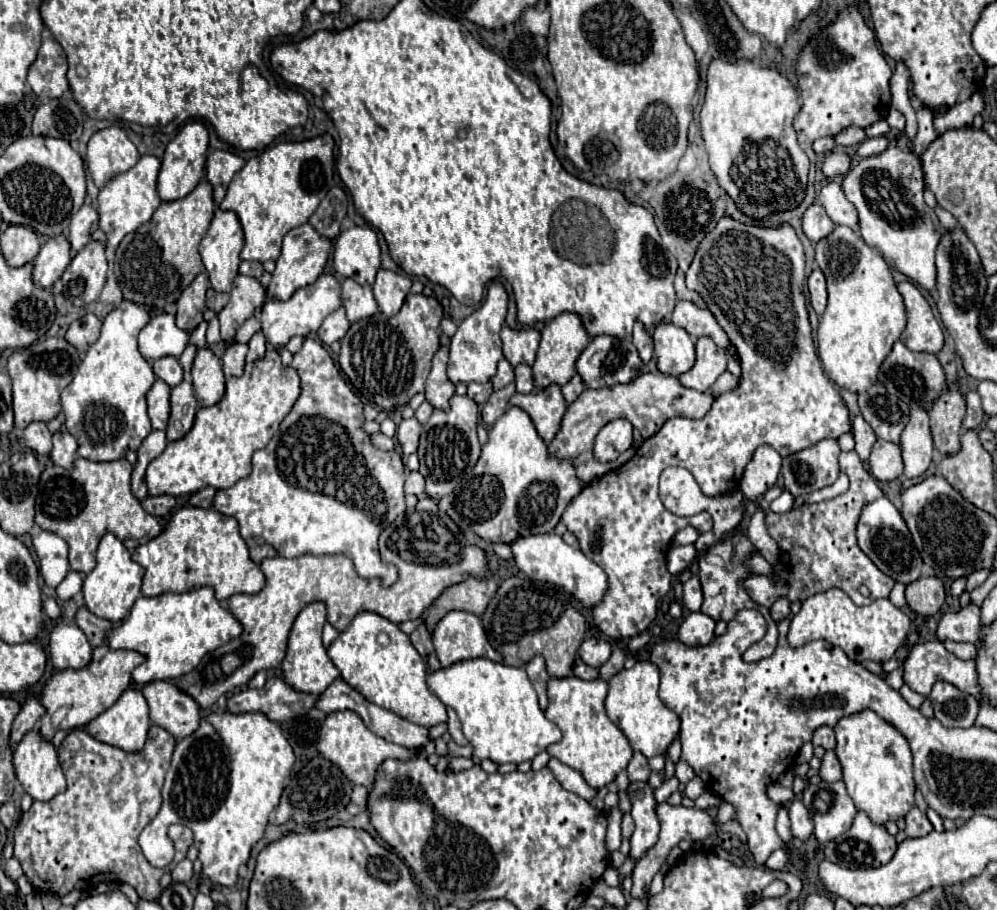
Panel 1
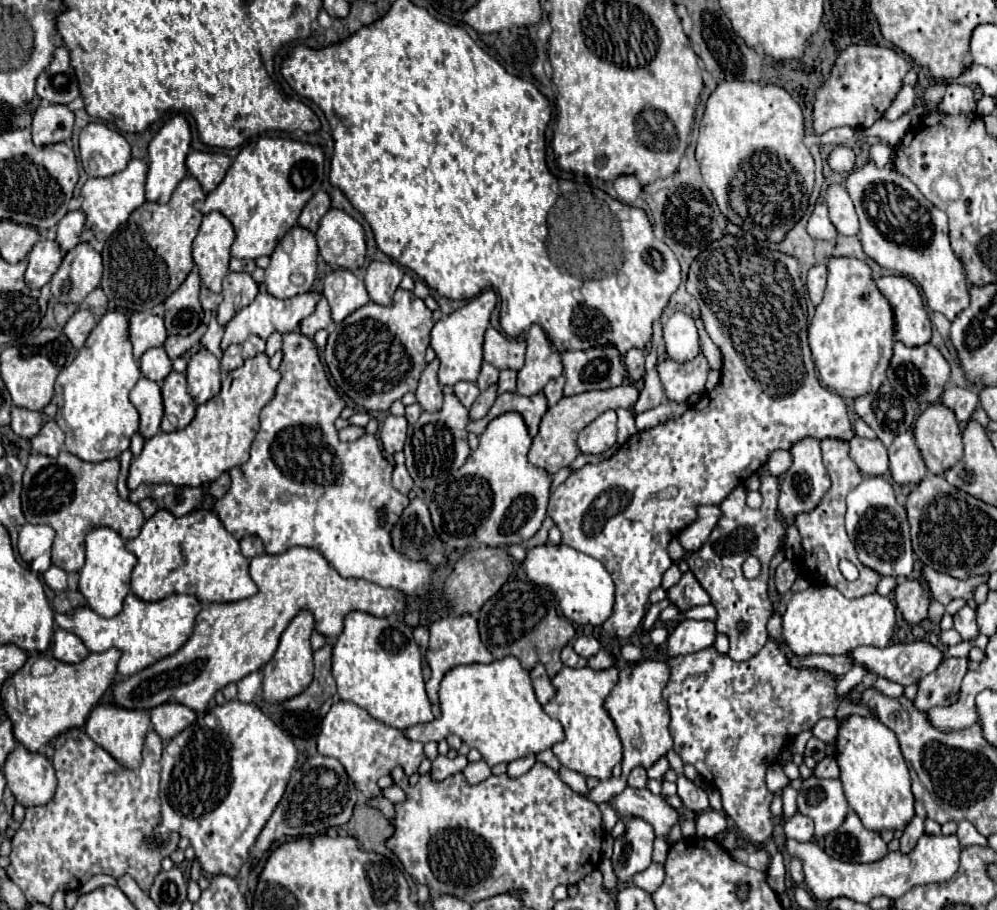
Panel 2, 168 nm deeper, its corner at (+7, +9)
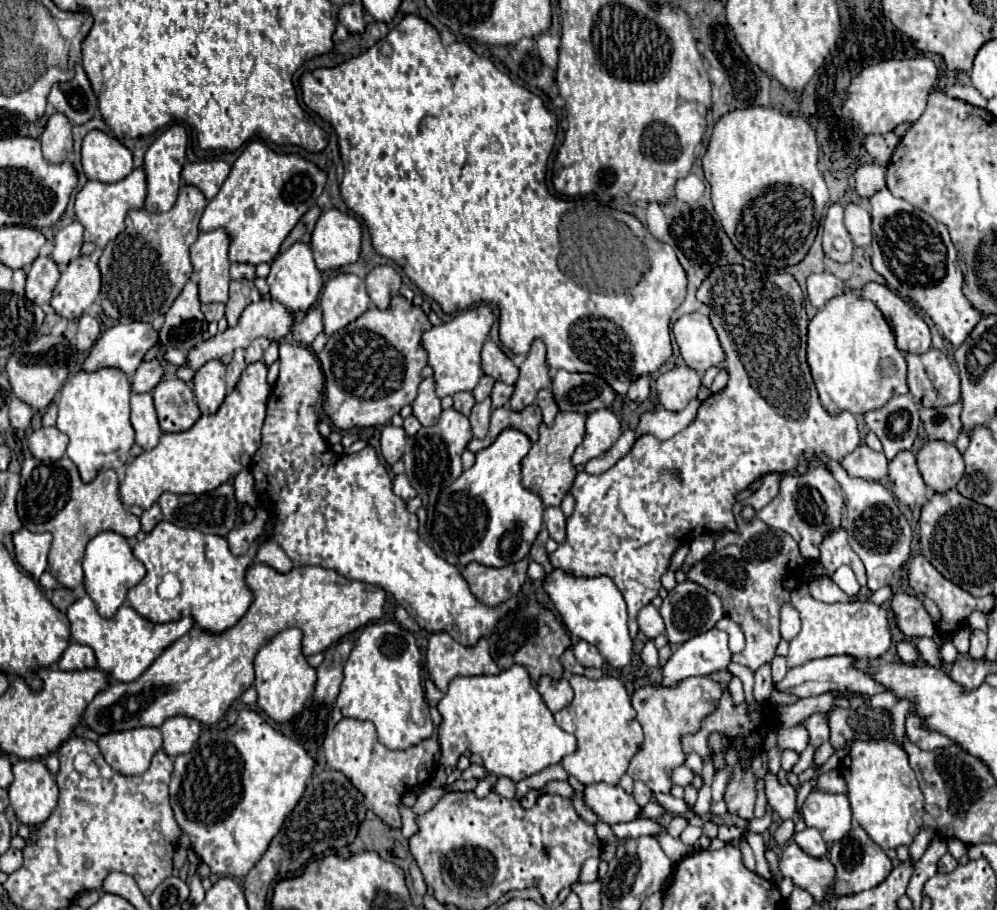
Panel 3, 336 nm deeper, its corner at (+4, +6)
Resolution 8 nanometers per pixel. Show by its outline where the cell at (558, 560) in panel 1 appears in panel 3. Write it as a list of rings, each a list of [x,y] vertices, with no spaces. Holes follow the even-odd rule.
[[[556,568],[546,576],[544,590],[552,598],[556,610],[562,616],[564,626],[570,630],[572,636],[586,640],[588,644],[594,644],[612,668],[626,668],[632,664],[634,652],[632,652],[632,638],[628,634],[628,624],[626,624],[628,622],[626,602],[610,578],[606,576],[574,578],[568,576],[564,570]]]

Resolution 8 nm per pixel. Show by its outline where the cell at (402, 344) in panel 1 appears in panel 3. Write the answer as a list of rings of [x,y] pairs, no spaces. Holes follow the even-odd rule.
[[[394,296],[390,306],[386,310],[370,308],[366,310],[358,320],[344,326],[342,330],[334,332],[322,350],[322,356],[318,354],[318,360],[322,358],[322,372],[324,372],[324,388],[326,388],[326,402],[324,402],[324,414],[328,422],[342,432],[348,430],[362,430],[372,426],[384,426],[390,422],[394,414],[400,412],[402,406],[412,404],[418,392],[418,384],[422,382],[422,368],[428,364],[426,352],[418,346],[422,334],[430,330],[432,324],[428,316],[422,312],[422,308],[416,308],[412,302],[408,302],[402,296]]]

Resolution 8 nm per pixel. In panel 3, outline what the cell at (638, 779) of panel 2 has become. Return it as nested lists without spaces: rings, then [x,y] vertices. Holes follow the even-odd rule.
[[[636,782],[634,784],[634,792],[632,792],[632,796],[634,796],[634,800],[636,800],[636,804],[640,806],[640,808],[644,808],[650,800],[652,800],[652,792],[642,784],[642,782]]]

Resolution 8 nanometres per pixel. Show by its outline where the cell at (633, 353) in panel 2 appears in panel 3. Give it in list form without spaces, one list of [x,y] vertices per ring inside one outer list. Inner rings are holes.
[[[642,376],[642,378],[638,378],[638,380],[630,386],[628,398],[630,398],[632,402],[636,402],[636,404],[642,404],[648,396],[650,396],[650,378],[648,378],[648,376]]]

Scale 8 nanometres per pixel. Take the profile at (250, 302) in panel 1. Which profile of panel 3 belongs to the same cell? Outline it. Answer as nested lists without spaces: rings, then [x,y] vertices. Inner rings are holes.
[[[240,280],[240,282],[232,282],[230,284],[230,300],[226,304],[226,320],[230,326],[238,324],[240,314],[244,312],[244,308],[250,302],[256,302],[260,298],[254,282],[250,280]]]

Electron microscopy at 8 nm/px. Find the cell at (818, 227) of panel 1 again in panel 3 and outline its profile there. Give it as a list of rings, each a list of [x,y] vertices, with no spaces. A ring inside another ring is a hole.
[[[832,204],[828,208],[824,220],[824,234],[822,234],[824,254],[834,262],[850,262],[854,252],[854,242],[844,228],[844,206]]]

